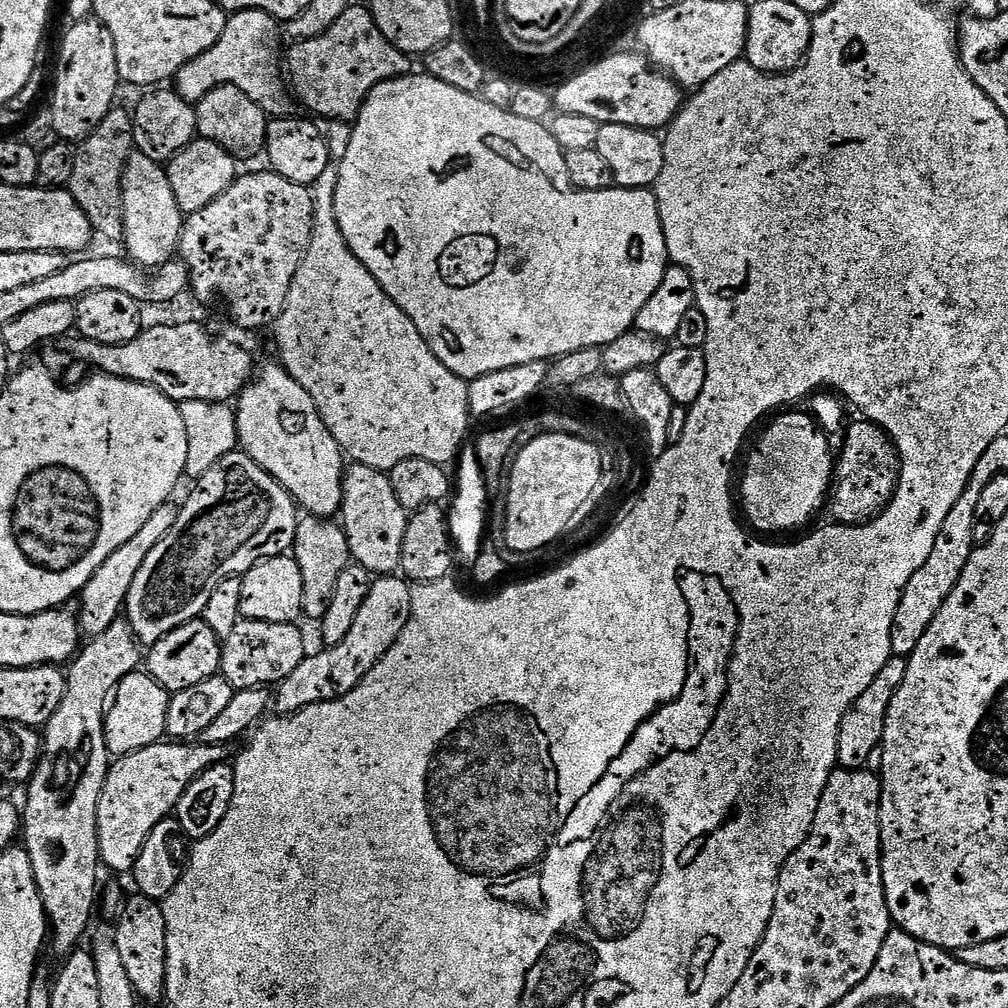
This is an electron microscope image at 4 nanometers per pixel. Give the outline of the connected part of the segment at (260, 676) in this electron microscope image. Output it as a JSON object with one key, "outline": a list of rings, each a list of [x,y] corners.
{"outline":[[[242,618],[234,630],[223,637],[219,675],[224,676],[226,682],[230,682],[230,686],[237,692],[251,688],[271,689],[280,684],[290,678],[292,671],[298,670],[306,655],[304,636],[298,629],[296,624]]]}

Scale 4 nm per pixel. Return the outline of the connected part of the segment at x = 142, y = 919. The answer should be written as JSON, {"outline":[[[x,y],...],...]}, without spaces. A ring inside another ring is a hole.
{"outline":[[[139,894],[123,901],[115,917],[116,933],[114,939],[118,955],[122,958],[130,986],[134,986],[137,997],[148,1004],[159,1005],[164,999],[166,986],[166,914],[163,903]]]}

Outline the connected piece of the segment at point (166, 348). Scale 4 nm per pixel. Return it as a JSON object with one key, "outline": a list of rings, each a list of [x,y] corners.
{"outline":[[[156,324],[153,328],[145,327],[138,334],[138,338],[125,344],[99,344],[83,338],[72,339],[61,338],[43,353],[45,354],[43,363],[48,371],[62,380],[64,376],[63,383],[68,386],[81,383],[89,373],[95,370],[101,376],[113,376],[145,384],[166,394],[166,398],[177,402],[201,400],[206,403],[223,404],[235,401],[254,375],[252,356],[242,345],[235,344],[232,340],[215,340],[200,324]]]}

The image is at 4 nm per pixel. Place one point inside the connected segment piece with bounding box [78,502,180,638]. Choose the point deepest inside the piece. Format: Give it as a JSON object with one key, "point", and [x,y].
{"point":[103,600]}

